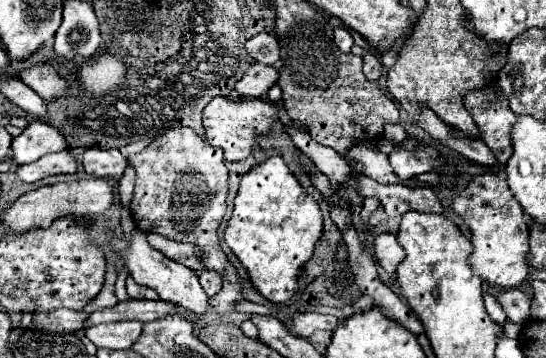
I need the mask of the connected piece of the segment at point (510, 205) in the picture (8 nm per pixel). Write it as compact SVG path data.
M481 173L452 201L452 211L460 215L470 229L474 251L468 257L468 263L484 283L510 289L528 277L528 219L524 219L524 211L505 179L497 173Z

